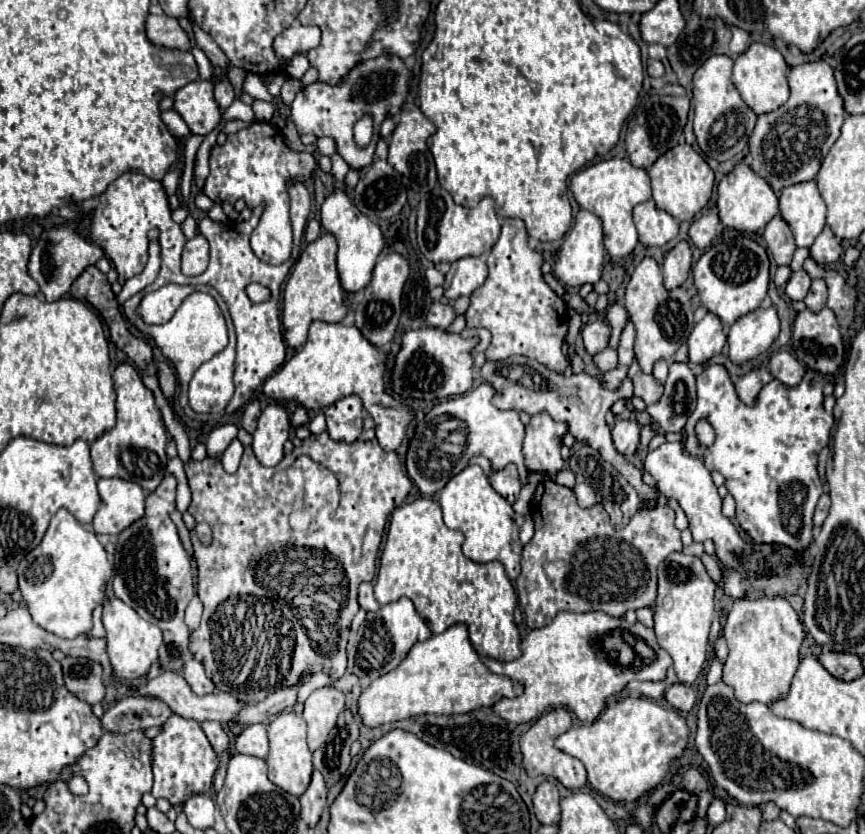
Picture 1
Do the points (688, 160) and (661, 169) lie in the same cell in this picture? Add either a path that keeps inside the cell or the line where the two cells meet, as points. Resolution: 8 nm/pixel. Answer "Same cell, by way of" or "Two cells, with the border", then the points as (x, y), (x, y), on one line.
Same cell, by way of (676, 170)

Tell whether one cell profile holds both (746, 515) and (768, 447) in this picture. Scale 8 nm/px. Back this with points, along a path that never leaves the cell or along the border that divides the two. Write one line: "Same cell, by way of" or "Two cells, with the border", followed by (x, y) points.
Same cell, by way of (739, 512), (743, 504)

